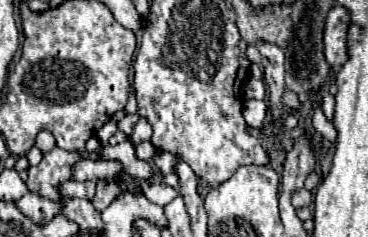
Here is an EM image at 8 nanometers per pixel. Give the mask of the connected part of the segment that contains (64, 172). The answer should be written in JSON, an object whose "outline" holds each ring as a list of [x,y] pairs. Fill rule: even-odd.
{"outline":[[[54,147],[52,151],[44,153],[44,159],[38,167],[28,169],[28,179],[25,182],[32,193],[42,193],[42,197],[58,197],[56,185],[60,181],[70,179],[70,167],[74,161],[80,161],[78,153],[66,153],[64,149]]]}

